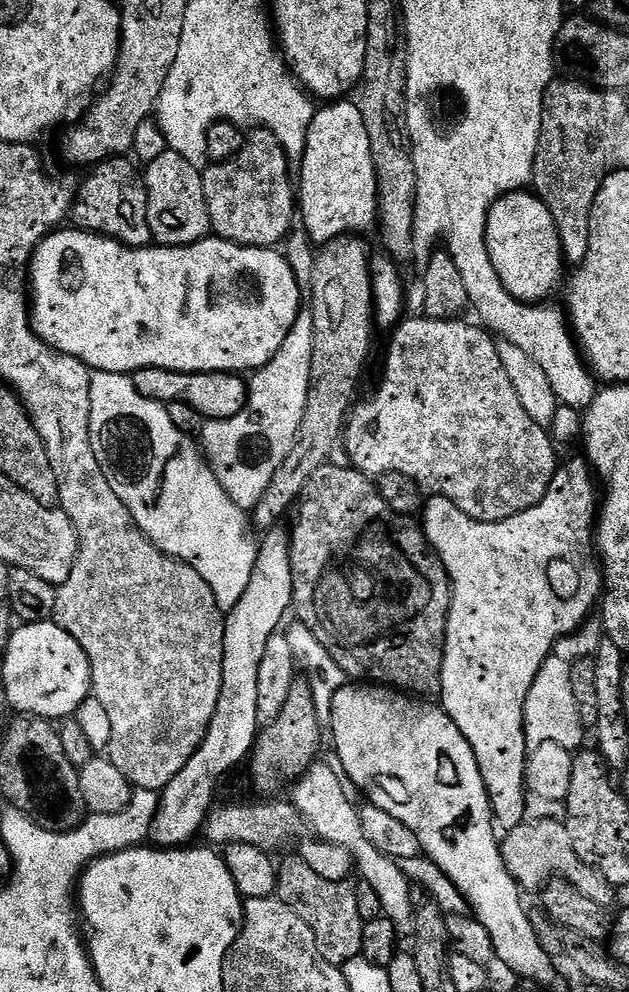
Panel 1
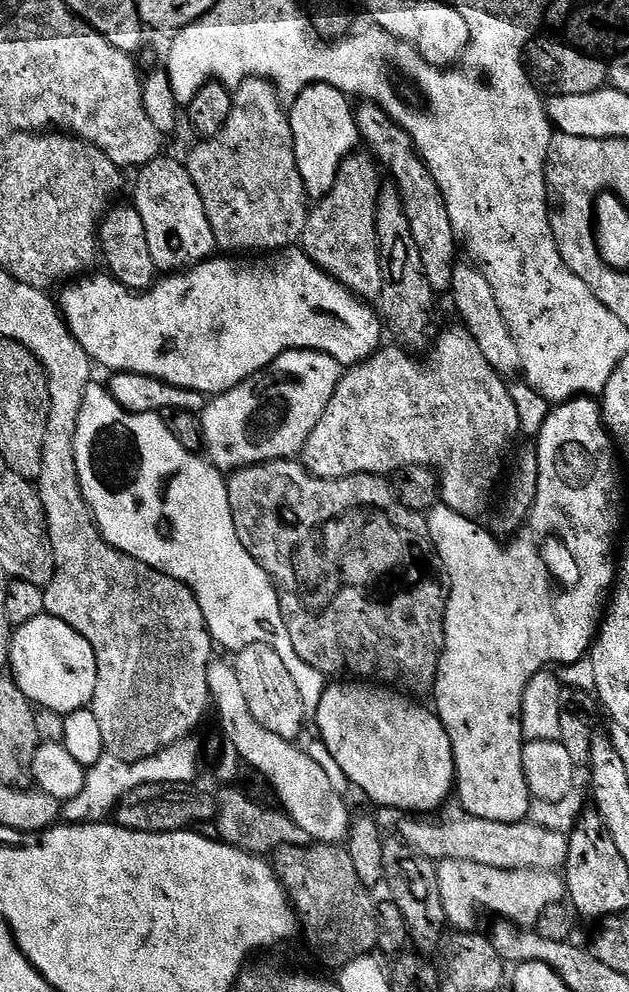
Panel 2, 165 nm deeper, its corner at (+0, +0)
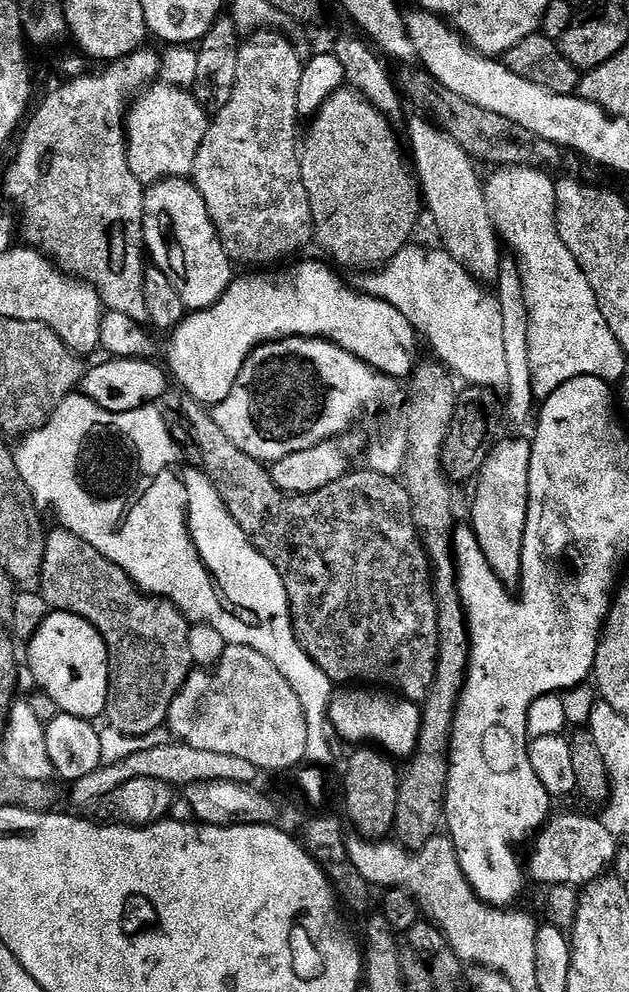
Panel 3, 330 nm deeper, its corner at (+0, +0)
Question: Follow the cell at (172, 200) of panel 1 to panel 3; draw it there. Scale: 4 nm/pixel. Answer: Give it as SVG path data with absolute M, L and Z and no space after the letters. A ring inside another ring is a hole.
M188 178L160 180L144 194L144 246L161 277L178 292L185 309L202 312L232 285L234 262L226 254L206 210L206 202Z

